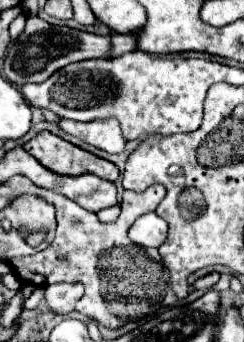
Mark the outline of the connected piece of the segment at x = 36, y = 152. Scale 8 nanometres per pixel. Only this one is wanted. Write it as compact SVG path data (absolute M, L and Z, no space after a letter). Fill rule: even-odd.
M39 132L31 142L23 146L33 158L37 158L45 168L63 176L95 174L103 180L115 182L119 178L119 168L91 152L73 145L51 132Z

